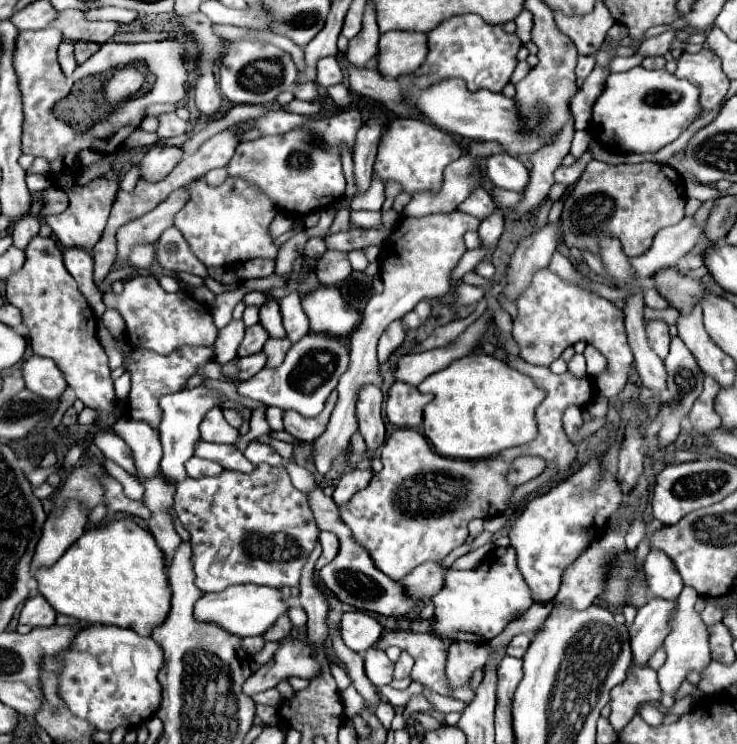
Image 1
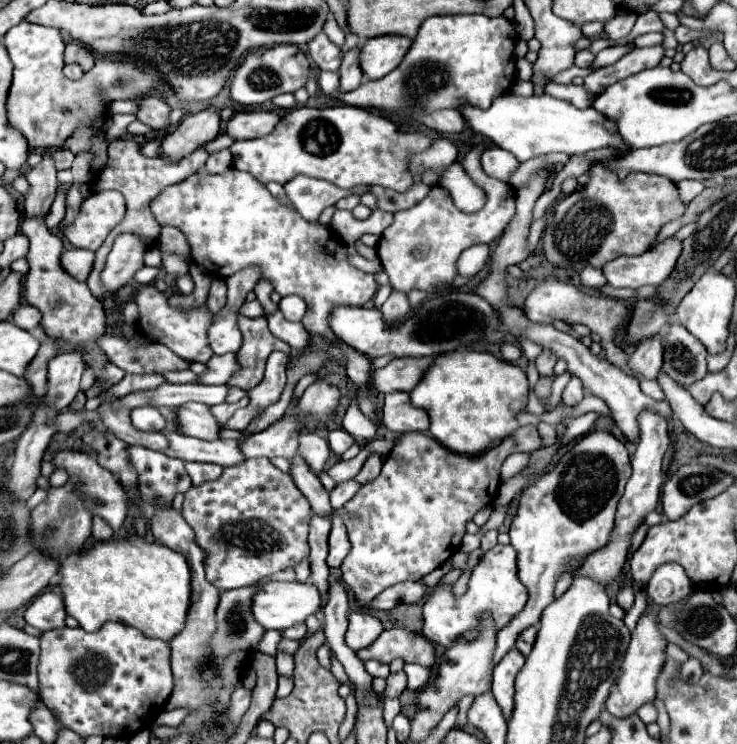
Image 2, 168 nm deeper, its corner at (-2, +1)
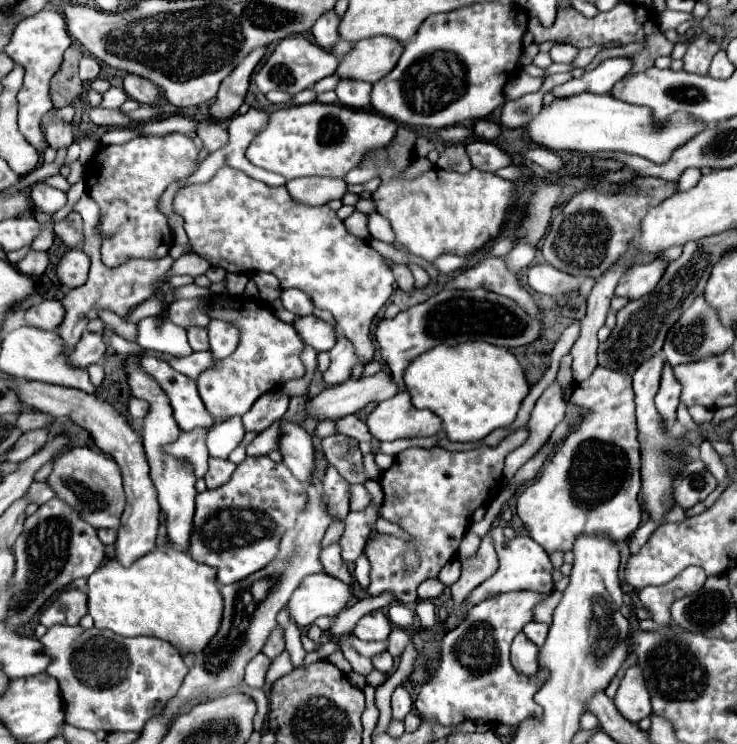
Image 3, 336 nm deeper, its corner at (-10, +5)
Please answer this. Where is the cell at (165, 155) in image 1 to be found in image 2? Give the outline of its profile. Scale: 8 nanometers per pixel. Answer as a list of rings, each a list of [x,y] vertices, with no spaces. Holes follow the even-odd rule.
[[[206,108],[198,114],[188,114],[180,126],[162,138],[158,156],[178,162],[196,148],[214,140],[220,134],[220,114],[216,108]]]

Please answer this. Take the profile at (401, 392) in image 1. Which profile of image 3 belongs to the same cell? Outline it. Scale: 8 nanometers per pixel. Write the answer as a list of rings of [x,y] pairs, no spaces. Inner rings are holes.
[[[408,392],[380,402],[366,418],[366,426],[378,442],[392,442],[398,438],[434,436],[442,430],[442,420],[430,410],[416,410]]]

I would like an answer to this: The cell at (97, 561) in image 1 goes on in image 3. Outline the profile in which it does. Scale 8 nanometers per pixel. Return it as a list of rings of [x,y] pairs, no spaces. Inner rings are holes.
[[[156,548],[154,552],[138,558],[128,568],[118,564],[118,560],[102,564],[88,578],[86,596],[88,596],[88,612],[94,618],[96,628],[108,628],[122,636],[160,638],[164,642],[170,642],[176,650],[190,656],[202,652],[222,624],[222,594],[216,584],[214,568],[198,564],[196,560],[192,560],[190,554],[178,552],[174,548]]]

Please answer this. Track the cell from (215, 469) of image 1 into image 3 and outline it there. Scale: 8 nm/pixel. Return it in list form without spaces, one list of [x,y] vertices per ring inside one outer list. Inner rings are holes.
[[[210,458],[208,464],[210,464],[210,468],[208,468],[204,480],[206,480],[206,486],[208,486],[210,490],[212,490],[212,488],[218,488],[218,486],[222,486],[222,484],[226,484],[226,482],[230,480],[232,472],[236,470],[236,464],[232,464],[230,460]]]

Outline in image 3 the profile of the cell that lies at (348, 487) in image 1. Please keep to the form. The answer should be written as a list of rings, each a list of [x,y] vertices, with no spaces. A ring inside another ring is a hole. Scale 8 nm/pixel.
[[[352,414],[342,416],[342,418],[334,420],[334,424],[336,424],[336,430],[338,430],[340,434],[352,436],[352,438],[356,438],[356,440],[360,440],[360,442],[366,442],[366,440],[372,442],[372,444],[374,444],[374,452],[378,452],[378,442],[370,436],[366,424],[364,424],[362,420],[358,420],[356,416],[352,416]]]

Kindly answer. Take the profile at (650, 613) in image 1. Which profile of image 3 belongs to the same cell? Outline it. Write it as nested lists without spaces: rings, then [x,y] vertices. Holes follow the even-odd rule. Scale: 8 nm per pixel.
[[[630,666],[626,670],[626,676],[622,678],[614,702],[618,712],[632,724],[652,714],[650,694],[646,692],[646,682],[642,680],[642,672],[638,666]]]

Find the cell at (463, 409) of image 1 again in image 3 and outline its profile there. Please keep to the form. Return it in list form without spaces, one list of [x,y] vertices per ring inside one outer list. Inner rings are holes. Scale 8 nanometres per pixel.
[[[478,342],[456,344],[456,346],[442,344],[442,348],[432,348],[430,352],[416,356],[404,372],[404,384],[416,408],[428,408],[436,416],[440,416],[444,424],[444,432],[450,442],[478,442],[486,438],[492,430],[510,426],[516,420],[520,404],[530,390],[530,384],[526,380],[520,362],[508,348],[496,344],[478,344]]]

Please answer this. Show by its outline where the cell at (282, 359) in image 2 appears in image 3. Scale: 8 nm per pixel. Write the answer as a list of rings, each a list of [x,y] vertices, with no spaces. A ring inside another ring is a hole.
[[[280,390],[260,396],[256,404],[242,416],[246,432],[256,432],[256,434],[264,432],[272,422],[284,416],[284,412],[288,410],[288,402],[290,398]]]

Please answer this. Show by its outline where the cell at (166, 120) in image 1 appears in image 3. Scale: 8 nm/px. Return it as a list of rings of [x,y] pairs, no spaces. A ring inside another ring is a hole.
[[[136,74],[124,76],[124,92],[140,104],[156,104],[158,102],[158,88],[150,80],[136,76]]]

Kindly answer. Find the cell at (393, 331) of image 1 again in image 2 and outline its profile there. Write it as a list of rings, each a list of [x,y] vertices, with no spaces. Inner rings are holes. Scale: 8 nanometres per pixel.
[[[394,292],[390,294],[390,298],[382,304],[380,312],[384,314],[384,320],[388,324],[400,324],[406,314],[410,312],[410,306],[408,306],[408,296],[402,296],[402,292]]]

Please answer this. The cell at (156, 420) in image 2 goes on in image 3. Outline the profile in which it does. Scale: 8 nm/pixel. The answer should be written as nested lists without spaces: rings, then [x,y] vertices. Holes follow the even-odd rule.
[[[130,396],[128,402],[126,402],[126,406],[128,406],[128,414],[132,418],[144,418],[146,416],[146,402],[144,400],[138,400],[138,398]]]

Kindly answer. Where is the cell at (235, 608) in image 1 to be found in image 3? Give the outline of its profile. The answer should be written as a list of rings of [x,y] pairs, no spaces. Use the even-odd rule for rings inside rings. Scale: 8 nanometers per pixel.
[[[326,572],[306,576],[302,584],[294,590],[288,612],[298,626],[310,626],[320,616],[340,614],[350,600],[354,600],[354,588]]]

